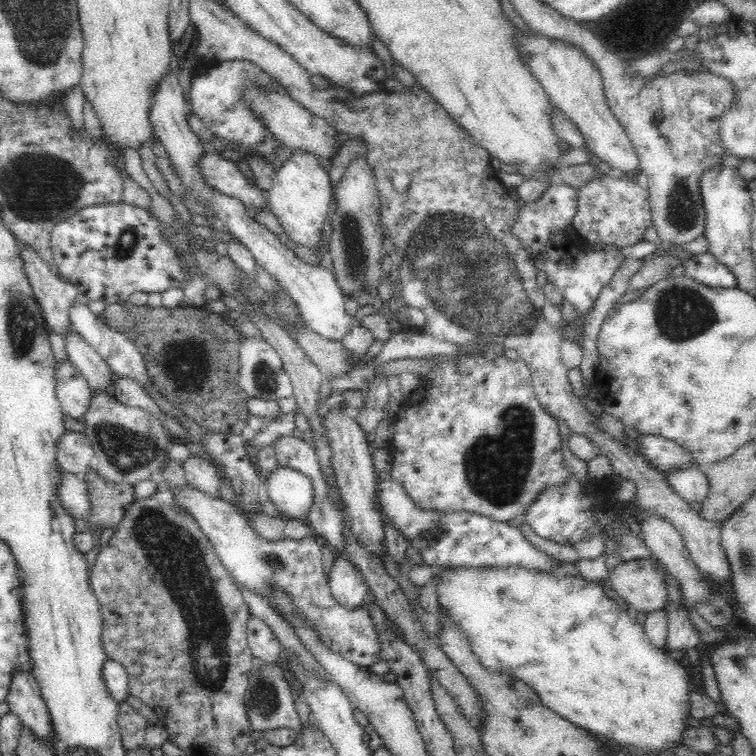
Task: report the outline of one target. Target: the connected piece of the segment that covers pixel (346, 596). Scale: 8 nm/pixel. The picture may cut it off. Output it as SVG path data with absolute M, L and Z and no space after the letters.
M337 555L334 558L328 581L332 596L346 610L354 610L365 602L368 583L356 569L356 565L346 560L344 556Z

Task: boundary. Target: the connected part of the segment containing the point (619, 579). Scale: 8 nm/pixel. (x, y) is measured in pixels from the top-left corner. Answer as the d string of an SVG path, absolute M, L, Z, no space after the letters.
M624 560L609 572L611 587L633 613L662 610L668 602L664 575L652 560Z

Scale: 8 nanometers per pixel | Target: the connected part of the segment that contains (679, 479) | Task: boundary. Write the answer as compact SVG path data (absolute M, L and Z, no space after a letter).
M696 465L688 466L688 468L668 469L662 473L669 487L690 503L702 502L709 495L708 477Z

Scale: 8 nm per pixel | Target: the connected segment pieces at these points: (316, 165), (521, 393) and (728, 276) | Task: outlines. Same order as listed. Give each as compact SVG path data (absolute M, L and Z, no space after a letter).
M294 149L292 155L283 162L280 169L272 177L272 186L266 192L272 214L282 225L284 232L295 243L311 247L321 252L321 265L328 271L333 264L328 258L326 248L319 245L320 232L330 220L330 204L332 194L332 182L329 173L320 165L320 161L308 151Z
M480 353L475 356L462 356L456 359L446 357L432 357L432 359L433 367L421 375L421 385L408 394L404 405L392 418L395 433L389 448L392 461L392 470L389 475L402 484L404 492L410 497L410 500L426 510L438 509L446 512L468 510L493 518L496 522L507 523L512 518L522 517L524 512L528 510L528 506L536 500L536 496L544 488L564 486L568 482L568 478L572 476L572 471L566 468L564 457L562 457L558 420L550 415L536 398L530 376L530 367L526 365L524 360L518 359L518 362L512 362L514 366L504 366L504 364L494 362L491 355L480 355Z
M708 251L688 259L684 264L684 275L714 288L736 287L734 273Z

